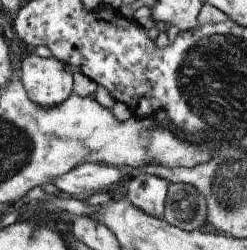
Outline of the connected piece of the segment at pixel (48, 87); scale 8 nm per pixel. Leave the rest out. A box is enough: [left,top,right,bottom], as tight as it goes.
[21,54,75,106]

